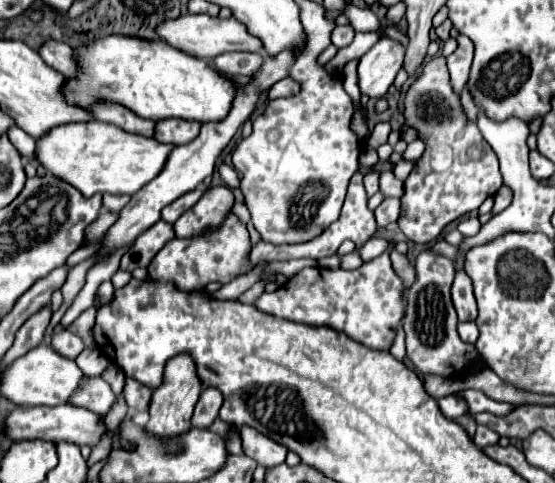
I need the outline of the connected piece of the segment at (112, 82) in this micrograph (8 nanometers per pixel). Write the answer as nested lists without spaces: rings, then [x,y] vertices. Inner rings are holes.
[[[108,36],[88,44],[86,50],[78,48],[76,58],[80,64],[78,82],[66,82],[66,98],[70,104],[90,106],[98,98],[110,100],[154,122],[162,118],[196,120],[200,124],[218,122],[226,118],[240,90],[234,80],[218,74],[204,60],[182,54],[162,40],[144,42],[140,38]]]

